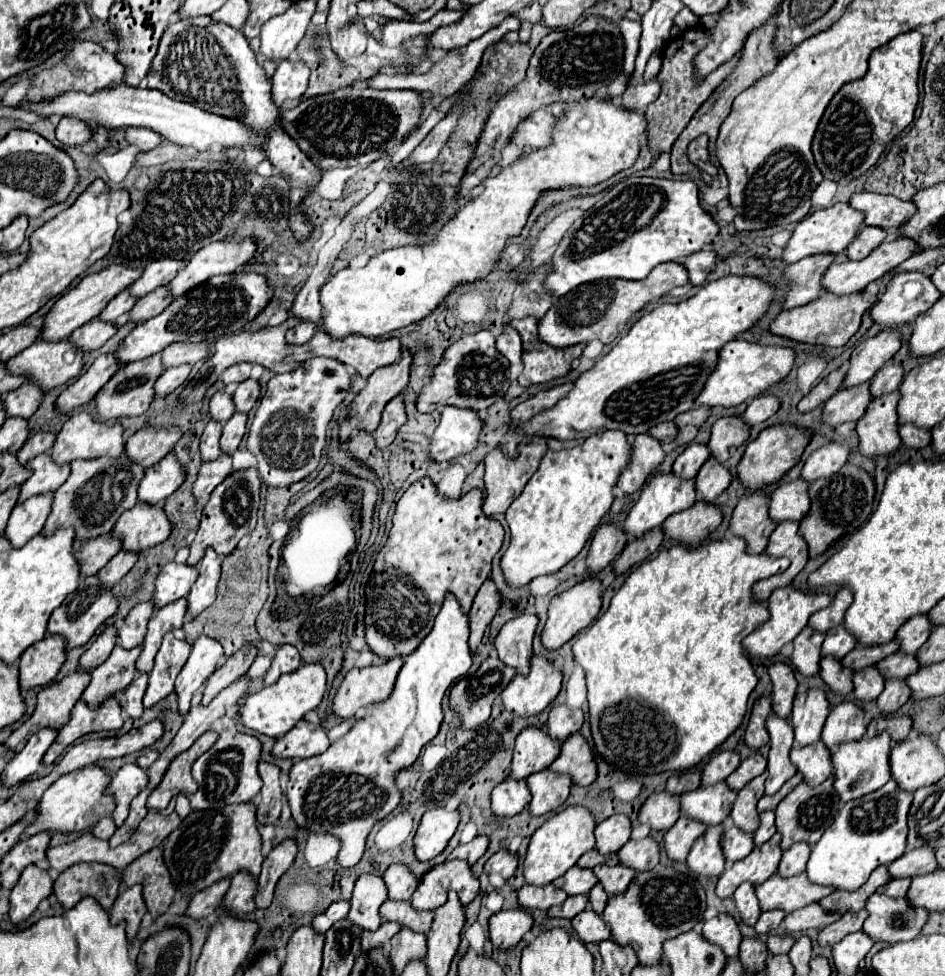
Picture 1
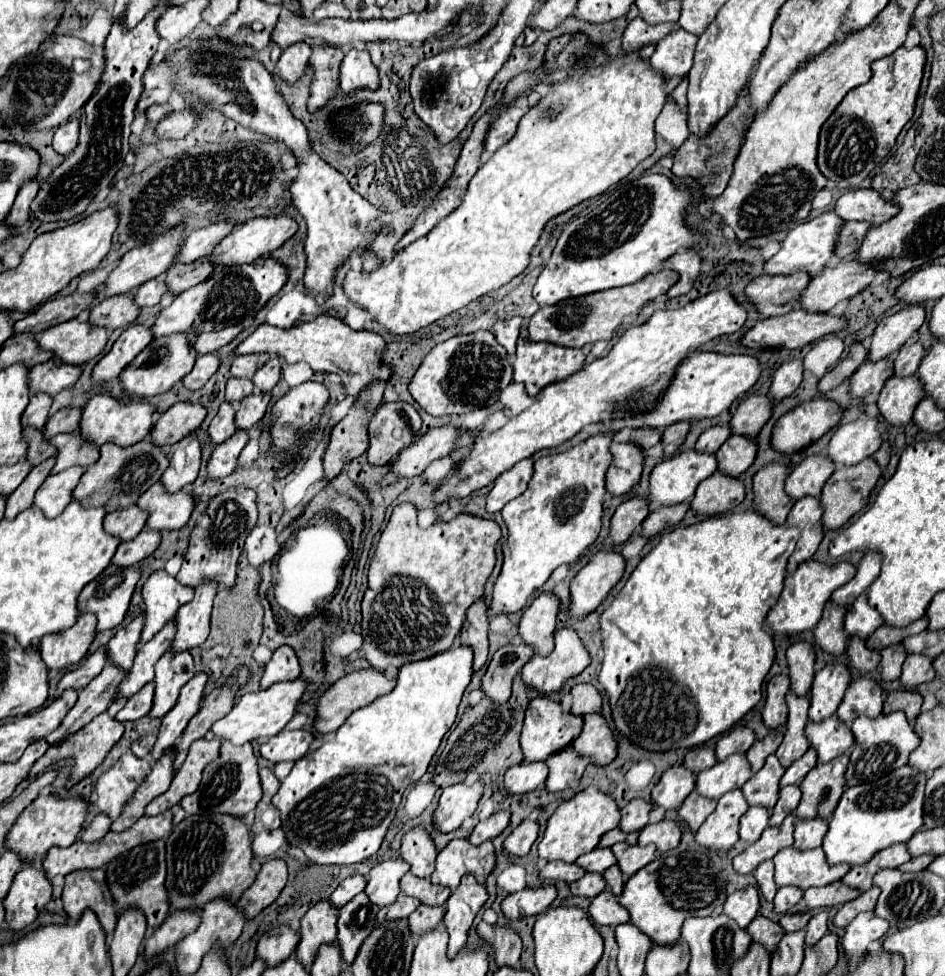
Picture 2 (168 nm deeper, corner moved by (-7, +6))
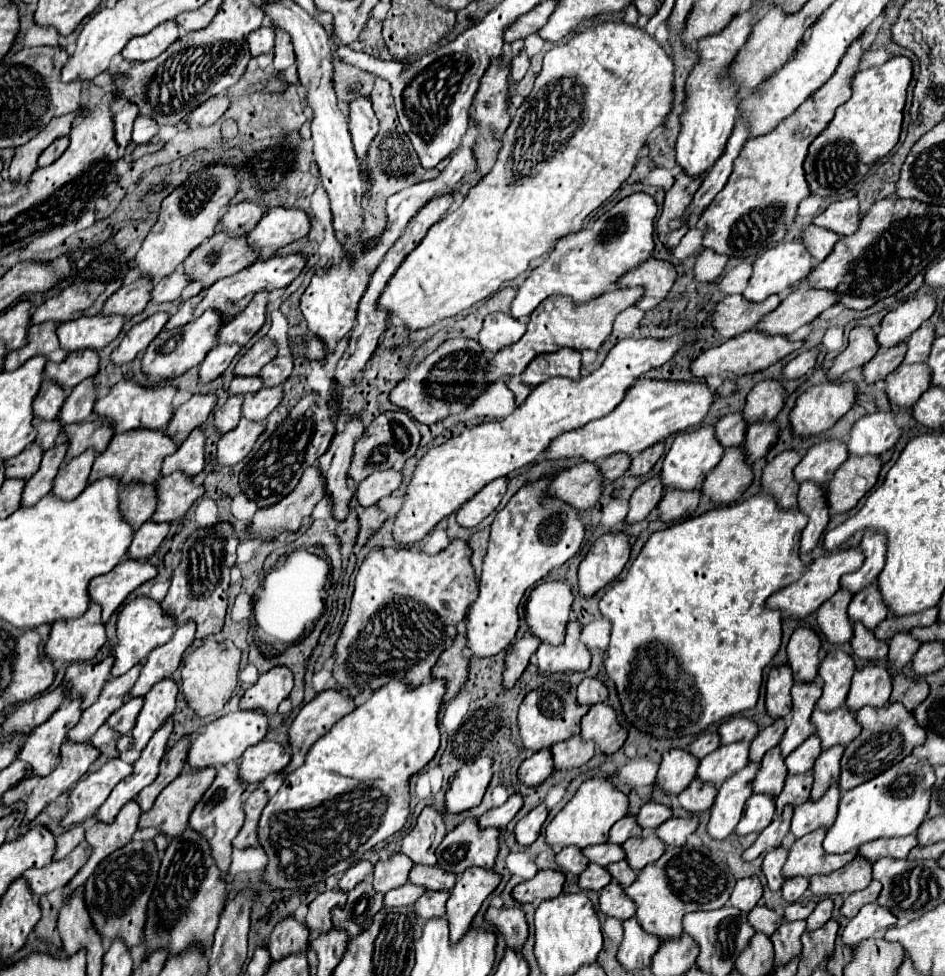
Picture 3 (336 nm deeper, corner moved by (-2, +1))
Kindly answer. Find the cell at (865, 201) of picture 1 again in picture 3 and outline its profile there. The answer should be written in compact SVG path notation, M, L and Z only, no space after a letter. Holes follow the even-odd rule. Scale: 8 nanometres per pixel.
M856 197L830 203L826 211L822 211L820 215L816 215L812 219L812 225L830 229L838 235L854 233L858 229L858 223L860 223L860 213L858 213L858 199Z

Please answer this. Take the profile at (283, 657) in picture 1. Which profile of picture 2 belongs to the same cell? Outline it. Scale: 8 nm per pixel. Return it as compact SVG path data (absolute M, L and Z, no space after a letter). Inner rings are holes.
M285 644L277 648L271 660L267 662L261 678L261 688L269 688L271 684L283 682L283 680L295 680L299 674L301 670L299 670L299 660L295 656L295 650Z

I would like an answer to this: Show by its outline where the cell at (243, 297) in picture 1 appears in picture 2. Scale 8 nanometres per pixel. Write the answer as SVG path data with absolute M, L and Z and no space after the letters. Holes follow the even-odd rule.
M269 256L259 258L255 264L223 268L201 284L179 294L169 308L161 310L151 326L151 332L155 338L177 332L195 332L195 336L199 336L203 332L215 332L227 326L243 324L245 320L251 320L285 286L287 276L287 268Z

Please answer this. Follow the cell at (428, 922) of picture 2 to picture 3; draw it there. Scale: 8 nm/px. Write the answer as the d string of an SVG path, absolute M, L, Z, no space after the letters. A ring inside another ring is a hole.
M426 891L414 905L416 915L422 921L444 917L446 915L446 901L448 901L448 891Z

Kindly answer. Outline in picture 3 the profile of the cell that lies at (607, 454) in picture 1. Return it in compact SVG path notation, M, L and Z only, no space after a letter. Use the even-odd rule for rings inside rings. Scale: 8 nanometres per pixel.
M552 477L522 487L510 503L496 513L492 523L484 571L480 575L480 595L472 603L466 621L466 647L474 657L492 657L506 649L518 631L518 605L524 593L542 581L552 569L562 567L584 539L584 525L576 509L558 499L540 503L538 495L546 491Z

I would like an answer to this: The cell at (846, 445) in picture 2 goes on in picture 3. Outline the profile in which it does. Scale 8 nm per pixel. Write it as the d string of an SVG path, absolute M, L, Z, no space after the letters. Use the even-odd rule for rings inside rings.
M876 411L856 421L846 445L852 455L880 455L892 449L900 435L902 427L896 425L894 411Z

